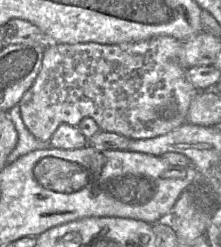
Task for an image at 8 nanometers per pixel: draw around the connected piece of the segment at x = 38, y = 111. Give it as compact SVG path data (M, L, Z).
M161 35L161 36L156 36L153 38L150 38L148 40L143 40L139 42L128 42L128 43L121 43L121 44L100 44L100 43L95 43L95 42L88 42L88 43L77 43L77 44L65 44L65 43L52 43L49 42L44 50L44 57L42 60L42 66L40 69L40 72L34 81L33 85L26 91L26 93L23 95L19 102L20 110L21 110L21 116L23 119L23 122L27 129L30 131L30 133L37 138L38 140L42 142L49 142L53 133L56 131L56 129L61 125L61 124L69 124L71 126L78 126L78 124L82 121L82 119L89 117L93 118L95 122L98 124L100 127L100 130L102 131L107 131L107 132L113 132L113 133L118 133L123 136L126 136L130 139L148 139L148 138L155 138L160 135L164 135L169 133L170 131L180 127L181 125L185 124L187 122L187 115L188 115L188 110L191 104L192 99L194 96L198 93L198 91L204 91L204 90L198 90L196 89L186 78L186 68L184 68L180 64L180 50L183 46L183 41L180 41L174 37L171 36L166 36L166 35Z

